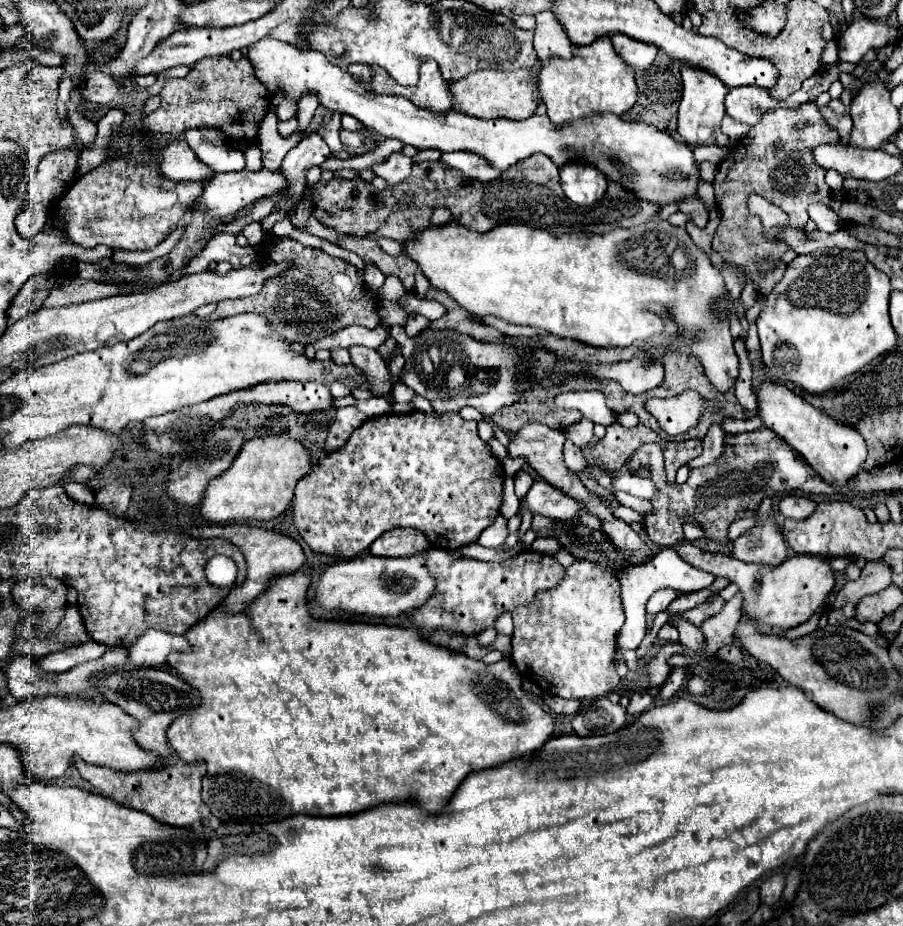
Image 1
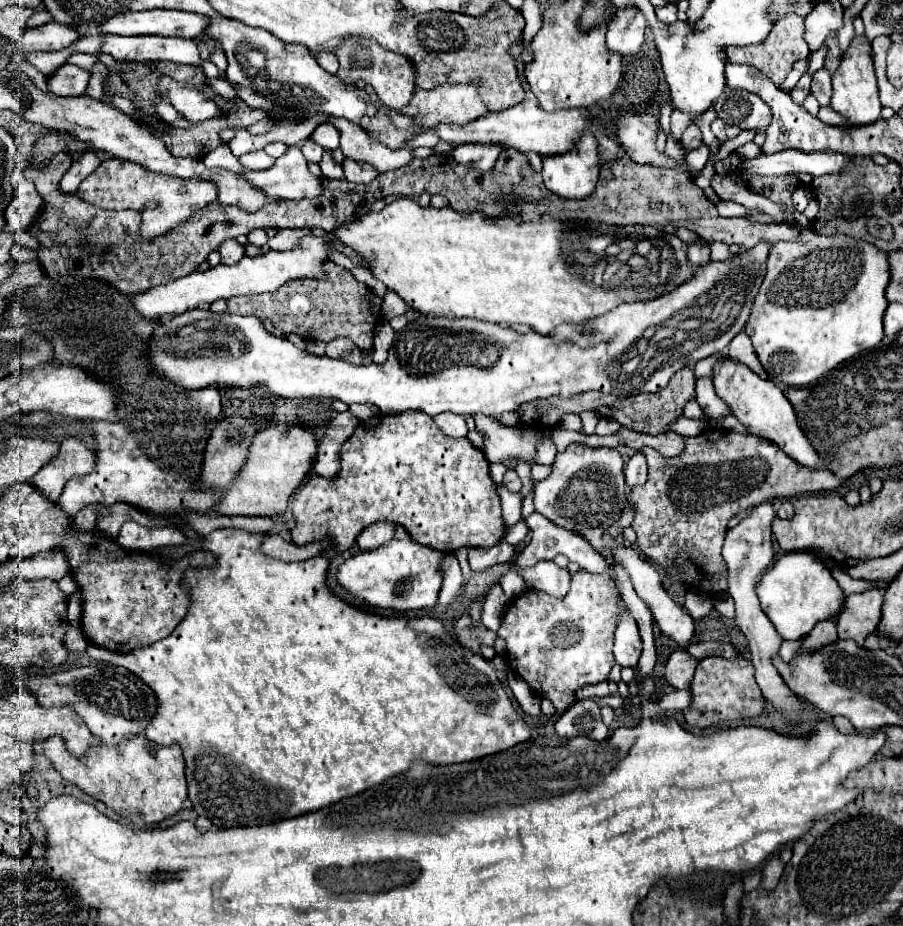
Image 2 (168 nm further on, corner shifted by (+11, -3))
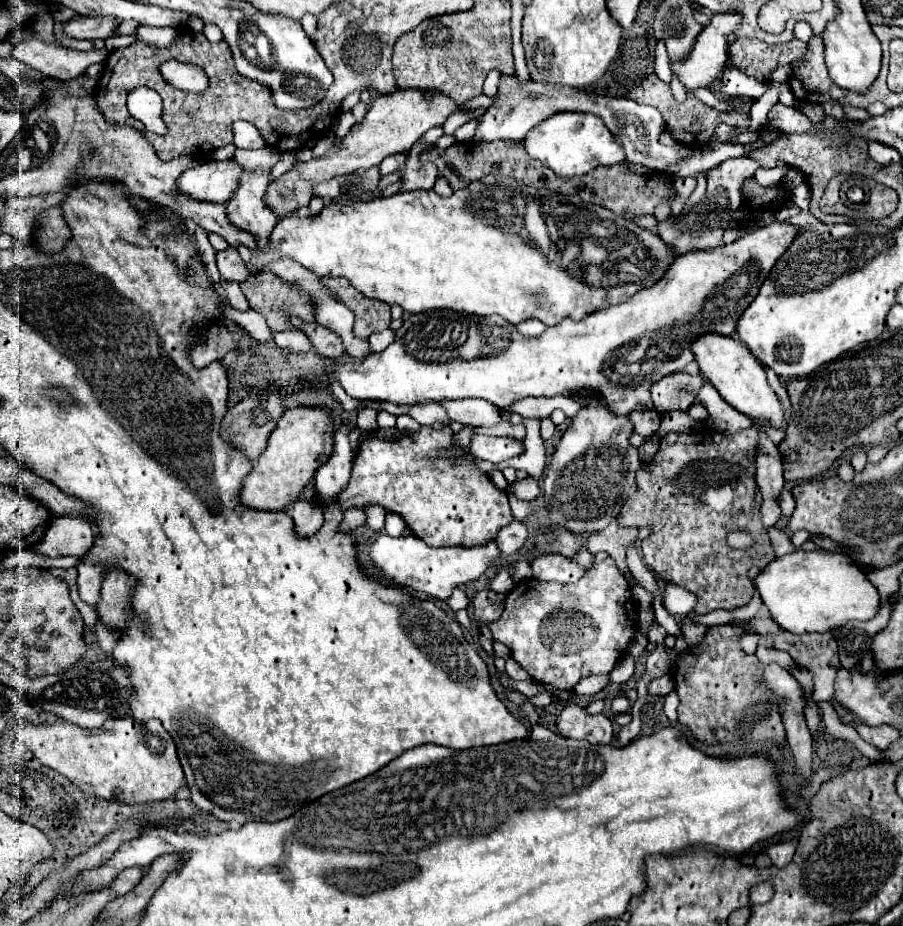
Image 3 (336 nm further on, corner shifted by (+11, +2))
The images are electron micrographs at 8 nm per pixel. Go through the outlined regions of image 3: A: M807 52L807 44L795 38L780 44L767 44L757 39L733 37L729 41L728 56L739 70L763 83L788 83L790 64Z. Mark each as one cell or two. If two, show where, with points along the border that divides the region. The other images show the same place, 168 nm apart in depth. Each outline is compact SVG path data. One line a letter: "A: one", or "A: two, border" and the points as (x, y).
A: two, border (789, 65), (778, 65), (769, 74), (768, 82)

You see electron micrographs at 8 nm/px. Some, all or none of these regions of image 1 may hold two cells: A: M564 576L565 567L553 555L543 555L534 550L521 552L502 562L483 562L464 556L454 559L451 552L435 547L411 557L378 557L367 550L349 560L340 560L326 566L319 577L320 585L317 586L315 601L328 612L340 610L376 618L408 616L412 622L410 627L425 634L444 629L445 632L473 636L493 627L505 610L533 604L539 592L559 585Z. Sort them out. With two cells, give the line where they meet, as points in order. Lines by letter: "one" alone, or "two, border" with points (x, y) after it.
A: two, border (427, 550), (425, 567), (436, 581), (435, 588), (433, 593), (408, 615)

